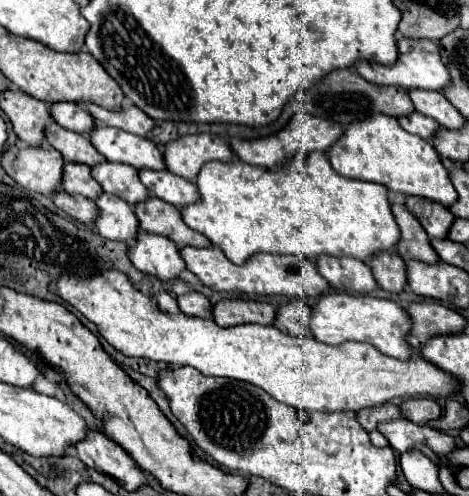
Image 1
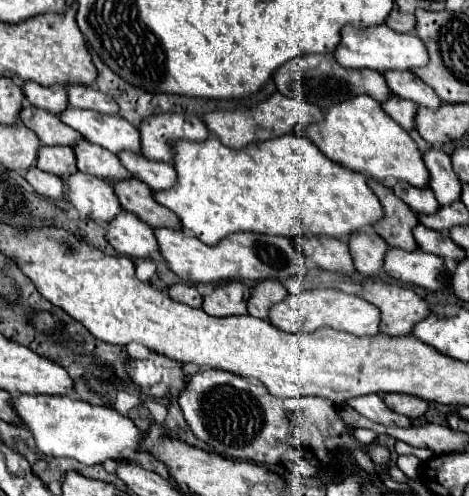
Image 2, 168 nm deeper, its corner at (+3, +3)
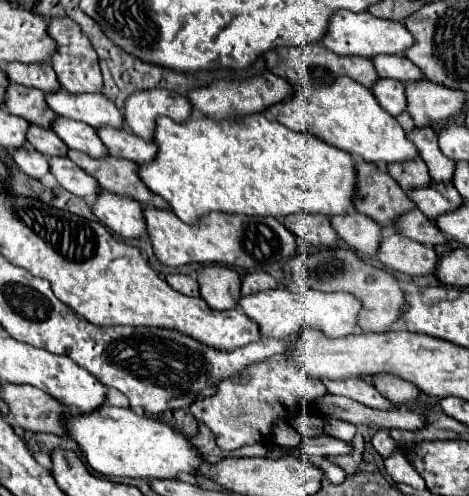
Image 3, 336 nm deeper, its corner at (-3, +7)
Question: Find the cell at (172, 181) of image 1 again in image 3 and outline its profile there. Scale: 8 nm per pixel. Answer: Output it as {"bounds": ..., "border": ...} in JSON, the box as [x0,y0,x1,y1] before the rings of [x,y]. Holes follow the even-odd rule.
{"bounds":[97,127,157,163],"border":[[[97,127],[97,135],[111,155],[127,157],[129,161],[135,163],[147,163],[157,153],[157,145],[153,141],[145,141],[135,133],[131,133],[129,129]]]}

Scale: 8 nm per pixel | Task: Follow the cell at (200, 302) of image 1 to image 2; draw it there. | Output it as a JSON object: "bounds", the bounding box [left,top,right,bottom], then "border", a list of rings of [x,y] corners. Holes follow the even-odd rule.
{"bounds":[169,285,203,307],"border":[[[171,285],[169,287],[169,297],[173,301],[179,301],[179,303],[185,303],[189,307],[201,307],[203,303],[203,297],[199,295],[199,291],[195,287],[189,287],[189,285]]]}

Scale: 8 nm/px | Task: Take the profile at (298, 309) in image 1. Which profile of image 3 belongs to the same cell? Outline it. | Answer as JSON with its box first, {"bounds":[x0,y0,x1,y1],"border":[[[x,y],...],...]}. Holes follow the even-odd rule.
{"bounds":[241,271,277,295],"border":[[[257,271],[257,273],[247,273],[243,277],[243,283],[241,283],[241,295],[251,295],[251,293],[259,293],[259,291],[267,291],[267,289],[275,289],[277,287],[277,281],[263,273],[263,271]]]}

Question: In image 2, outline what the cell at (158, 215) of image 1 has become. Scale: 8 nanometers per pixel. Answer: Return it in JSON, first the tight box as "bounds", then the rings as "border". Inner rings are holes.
{"bounds":[111,177,181,229],"border":[[[131,177],[127,181],[111,181],[111,185],[119,197],[121,207],[129,213],[135,213],[143,223],[151,225],[153,229],[181,229],[179,217],[173,211],[159,205],[153,197],[153,191],[143,181]]]}

